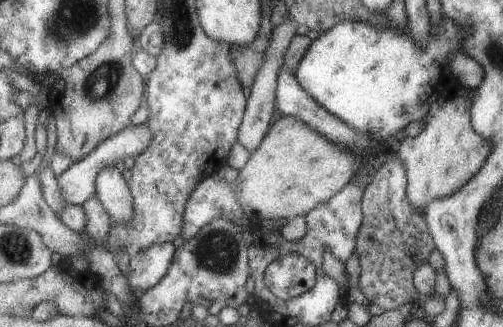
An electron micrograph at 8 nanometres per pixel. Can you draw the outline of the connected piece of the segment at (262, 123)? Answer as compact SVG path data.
M290 18L285 19L282 24L273 27L272 38L270 39L268 48L263 56L263 63L260 70L256 73L254 82L249 91L247 91L245 102L245 111L241 118L241 123L237 132L237 143L243 146L249 152L252 152L255 148L258 148L262 139L269 131L268 126L272 122L272 116L274 116L275 106L275 88L277 85L277 72L280 65L283 63L283 56L290 39L296 34L297 24Z

